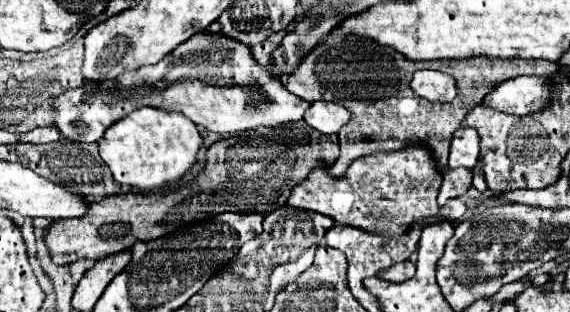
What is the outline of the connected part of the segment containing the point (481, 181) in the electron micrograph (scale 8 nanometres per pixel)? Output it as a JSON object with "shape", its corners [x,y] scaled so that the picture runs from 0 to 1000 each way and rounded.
{"shape":[[[840,506],[833,535],[830,538],[830,580],[828,580],[828,593],[844,619],[847,622],[849,612],[853,612],[853,606],[856,603],[853,587],[851,587],[851,574],[849,574],[849,554],[846,548],[846,535],[847,535],[847,519],[844,516],[844,510]]]}

